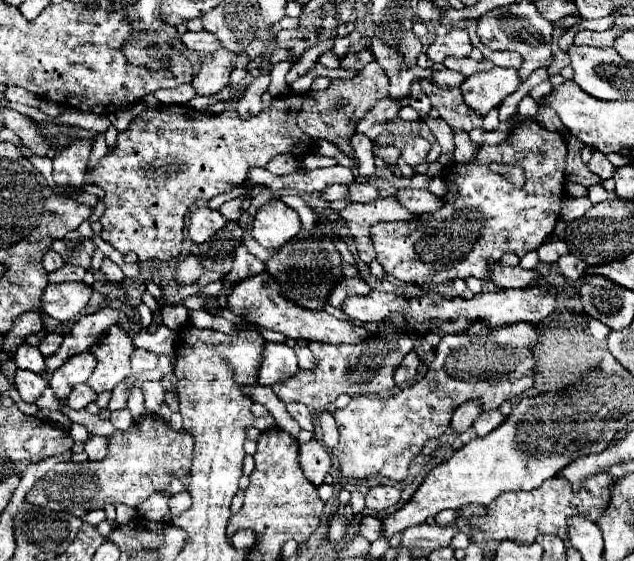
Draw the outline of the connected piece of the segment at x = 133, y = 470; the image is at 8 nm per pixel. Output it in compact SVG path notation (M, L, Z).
M146 415L128 431L116 431L110 439L110 449L104 460L88 465L78 465L72 473L46 473L26 495L26 501L34 501L36 507L48 507L52 511L66 511L82 517L90 509L102 509L104 503L124 503L138 507L152 493L162 491L172 479L186 479L194 459L192 437L182 429L174 431L166 421L156 415Z

